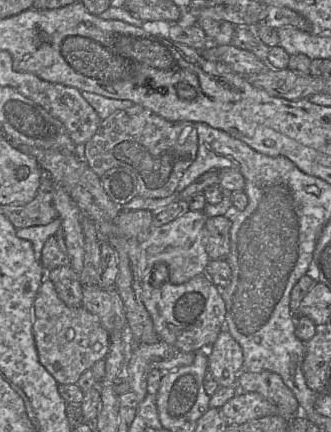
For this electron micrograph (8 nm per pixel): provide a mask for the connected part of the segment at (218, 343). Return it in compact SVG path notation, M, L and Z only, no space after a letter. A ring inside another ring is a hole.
M223 329L208 350L208 371L219 387L235 386L243 361L241 346Z

